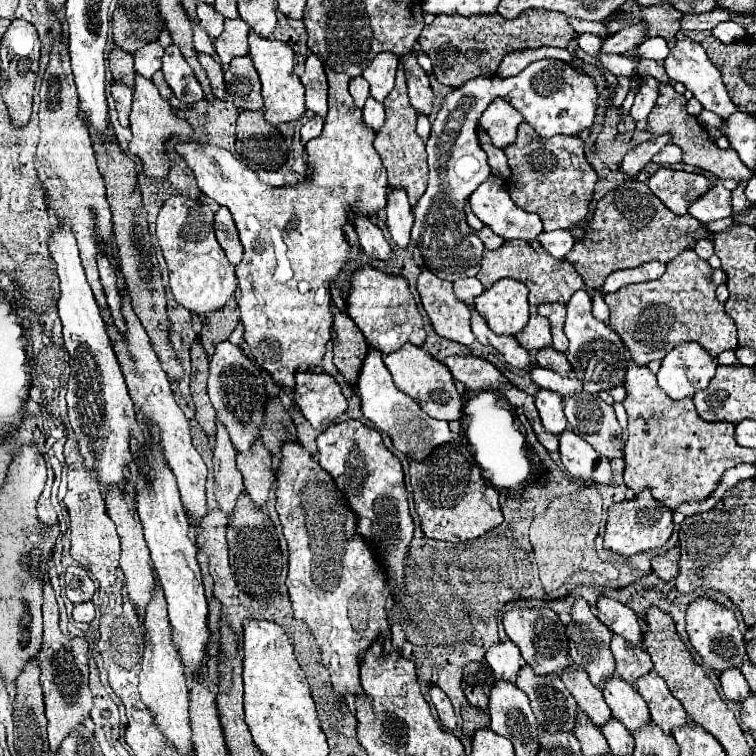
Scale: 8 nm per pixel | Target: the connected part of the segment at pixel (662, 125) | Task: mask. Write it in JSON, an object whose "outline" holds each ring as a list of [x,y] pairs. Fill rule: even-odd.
{"outline":[[[660,84],[658,86],[658,98],[656,98],[656,104],[646,120],[646,132],[650,132],[652,136],[662,136],[662,134],[670,134],[672,136],[672,144],[680,146],[682,148],[682,162],[690,164],[690,166],[696,166],[696,168],[702,168],[706,172],[710,172],[712,176],[724,180],[724,178],[732,178],[736,182],[746,182],[754,176],[754,172],[750,172],[750,168],[740,160],[740,156],[728,148],[728,150],[720,150],[712,140],[706,129],[704,129],[696,116],[688,114],[686,110],[686,98],[682,94],[678,94],[672,84]]]}

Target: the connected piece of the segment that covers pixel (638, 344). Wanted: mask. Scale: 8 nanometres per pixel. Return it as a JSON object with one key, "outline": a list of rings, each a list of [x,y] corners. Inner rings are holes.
{"outline":[[[684,250],[672,258],[658,280],[624,286],[616,294],[606,294],[604,300],[610,306],[612,330],[616,330],[622,342],[630,348],[636,364],[664,360],[664,356],[680,342],[700,342],[700,346],[704,346],[712,356],[738,348],[736,324],[726,314],[724,304],[716,300],[712,266],[708,260],[696,256],[694,250]]]}

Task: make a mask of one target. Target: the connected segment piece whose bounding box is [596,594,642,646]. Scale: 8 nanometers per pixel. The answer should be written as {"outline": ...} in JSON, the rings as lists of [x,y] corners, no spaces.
{"outline":[[[604,594],[598,596],[596,608],[598,608],[600,622],[606,624],[614,634],[626,638],[628,642],[632,642],[636,646],[642,646],[642,626],[632,608],[628,608],[620,600],[608,598]]]}

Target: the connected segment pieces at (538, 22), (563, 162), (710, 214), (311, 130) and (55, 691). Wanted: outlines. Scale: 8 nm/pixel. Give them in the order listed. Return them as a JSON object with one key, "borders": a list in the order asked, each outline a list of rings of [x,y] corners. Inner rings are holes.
{"borders":[[[[526,10],[514,20],[506,20],[500,14],[476,14],[476,16],[446,16],[438,14],[430,26],[424,26],[418,44],[420,50],[432,60],[438,82],[460,88],[476,76],[494,76],[500,60],[514,50],[558,46],[566,48],[574,38],[574,30],[568,24],[566,14],[548,10]]],[[[526,122],[518,128],[516,144],[506,150],[512,178],[506,182],[512,202],[526,212],[542,218],[544,230],[574,228],[588,220],[588,204],[592,200],[596,172],[584,158],[584,142],[578,136],[540,138]]],[[[716,182],[712,190],[702,194],[696,202],[690,204],[688,214],[700,220],[702,224],[714,222],[720,218],[728,218],[732,214],[732,204],[730,204],[730,190],[722,186],[722,182]]],[[[314,116],[314,118],[310,118],[306,124],[302,124],[302,128],[300,128],[300,140],[302,140],[302,146],[306,146],[312,138],[320,136],[322,124],[324,124],[324,120],[322,120],[320,116]]],[[[50,580],[44,582],[42,614],[44,614],[44,642],[38,654],[38,664],[42,668],[40,682],[44,688],[50,750],[54,752],[58,750],[60,742],[68,736],[68,732],[74,730],[78,724],[82,724],[92,710],[92,694],[88,688],[88,642],[84,638],[68,638],[60,632],[58,628],[60,612]]]]}

